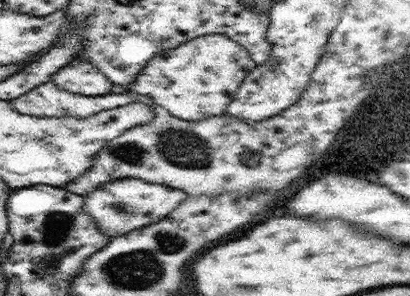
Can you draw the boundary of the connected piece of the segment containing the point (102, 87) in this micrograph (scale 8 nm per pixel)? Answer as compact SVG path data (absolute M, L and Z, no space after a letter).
M72 58L70 64L66 64L62 70L58 70L50 82L62 90L68 90L72 94L80 96L104 96L110 94L112 86L110 80L98 72L94 64L82 58Z

